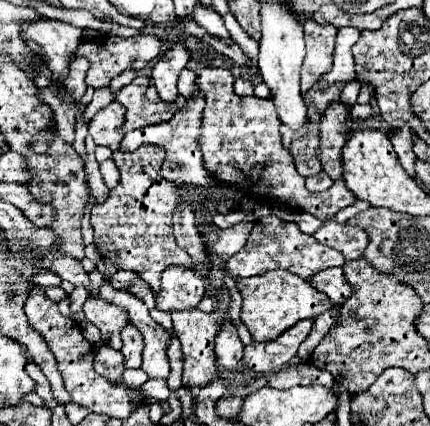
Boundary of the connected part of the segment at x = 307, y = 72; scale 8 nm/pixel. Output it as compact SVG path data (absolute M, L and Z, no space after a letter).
M315 21L305 23L307 57L301 71L303 95L333 67L333 45L337 29L333 25L319 25Z

